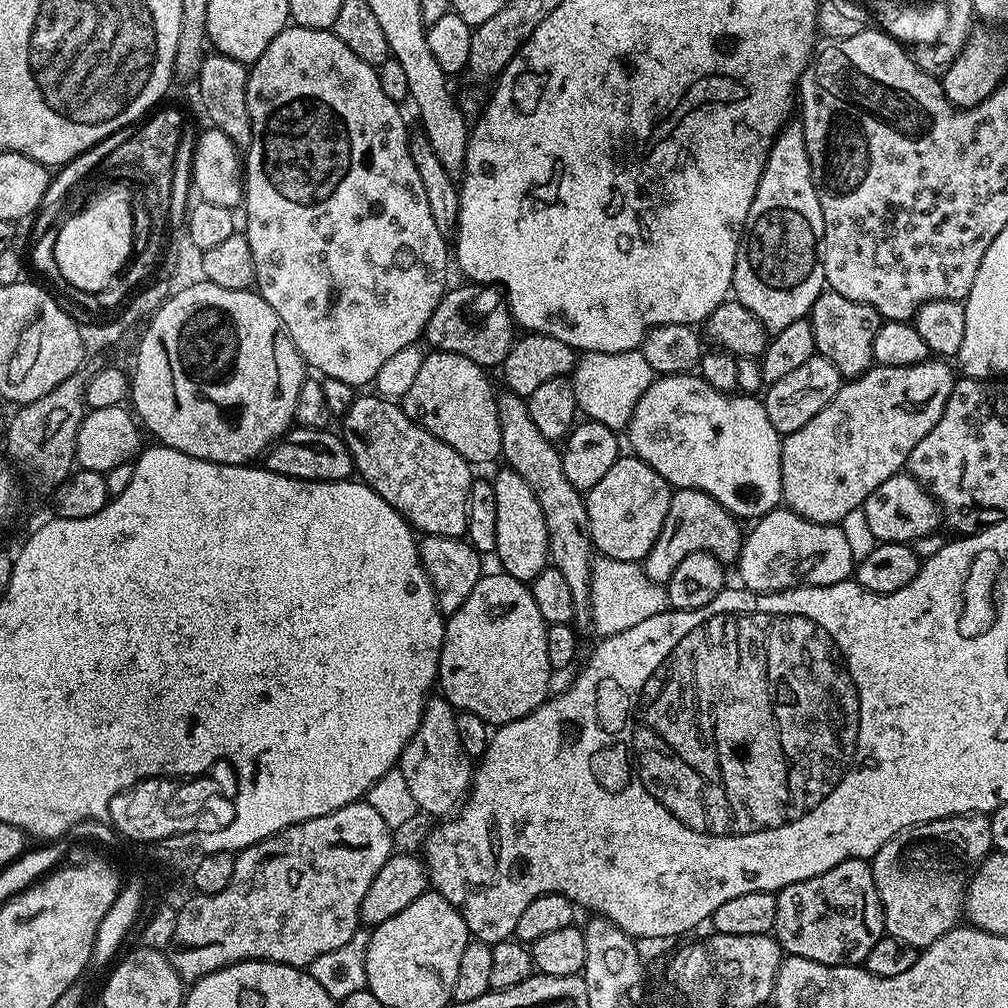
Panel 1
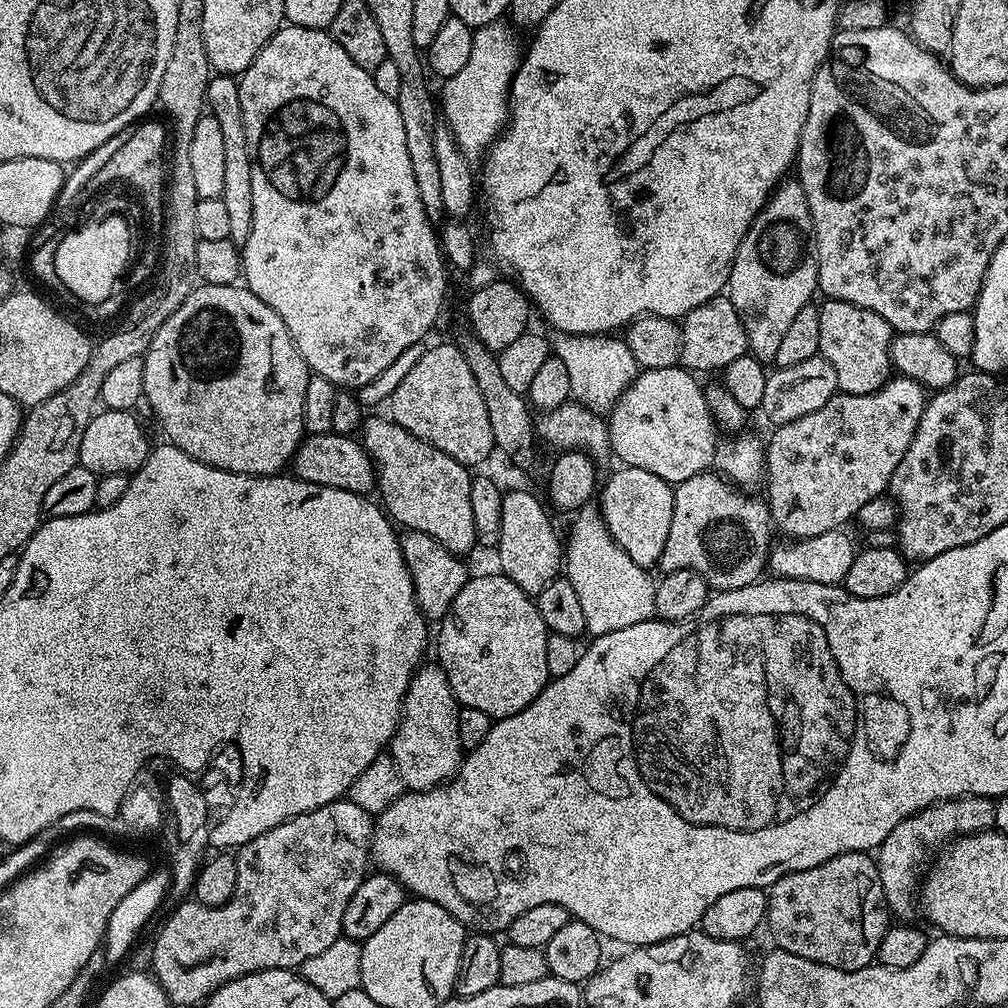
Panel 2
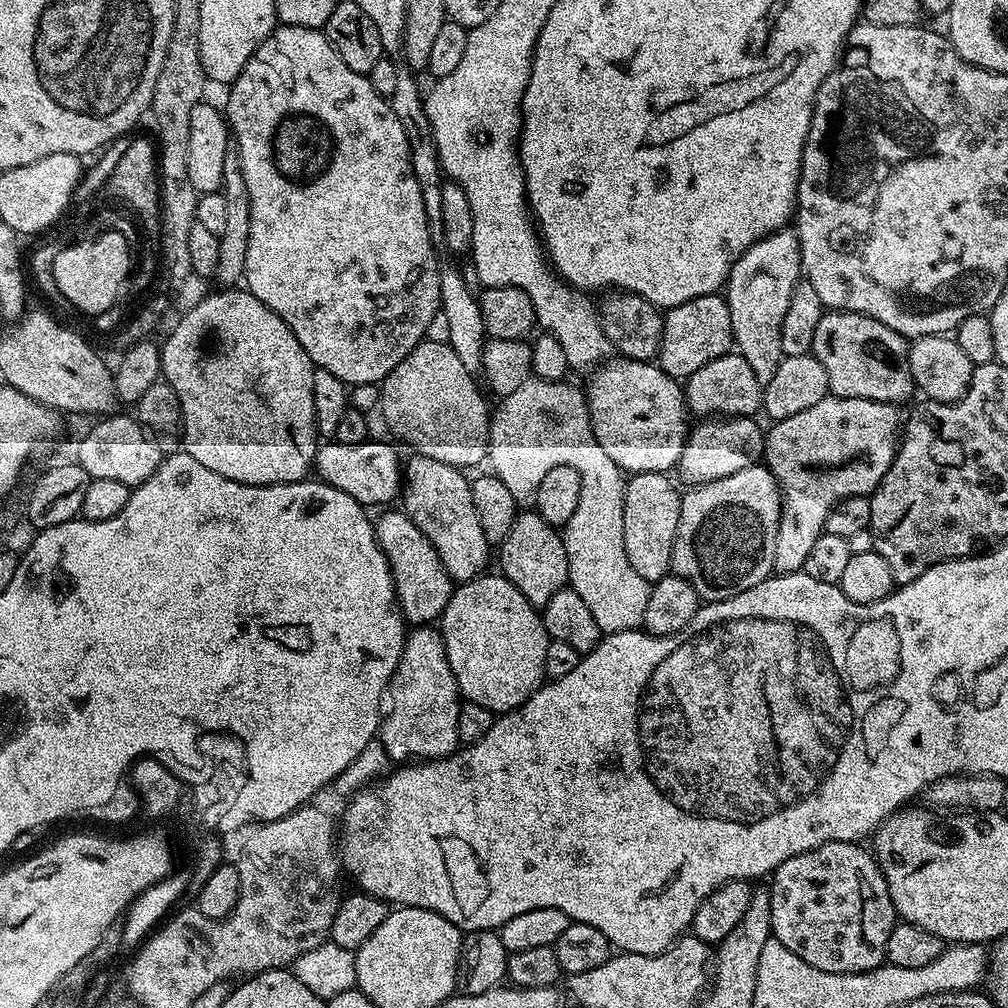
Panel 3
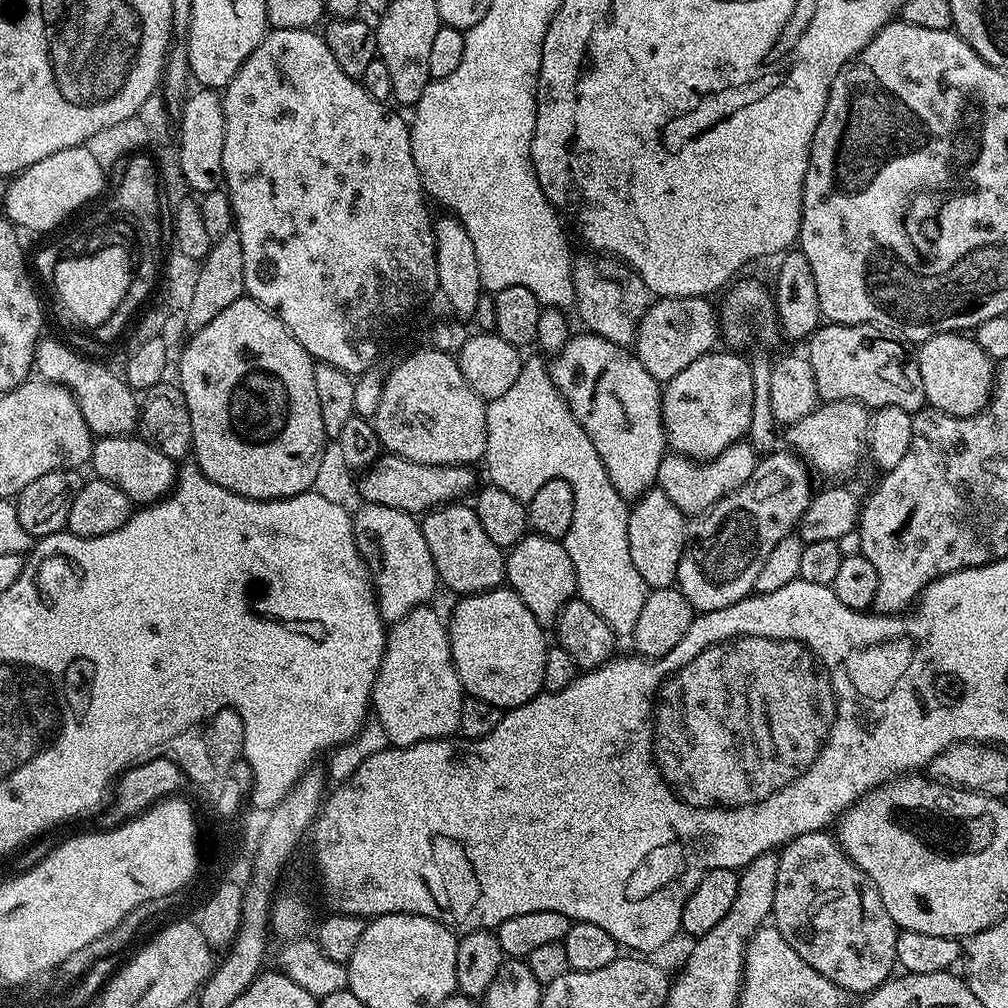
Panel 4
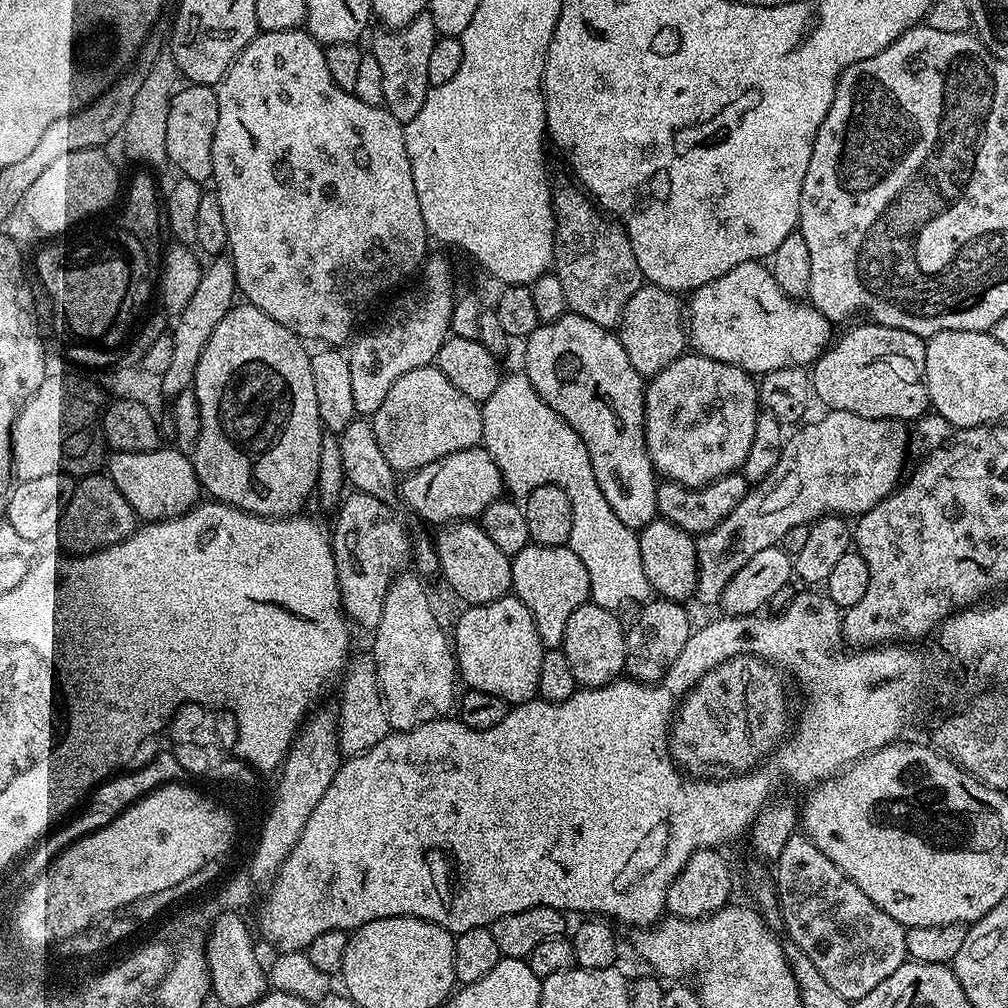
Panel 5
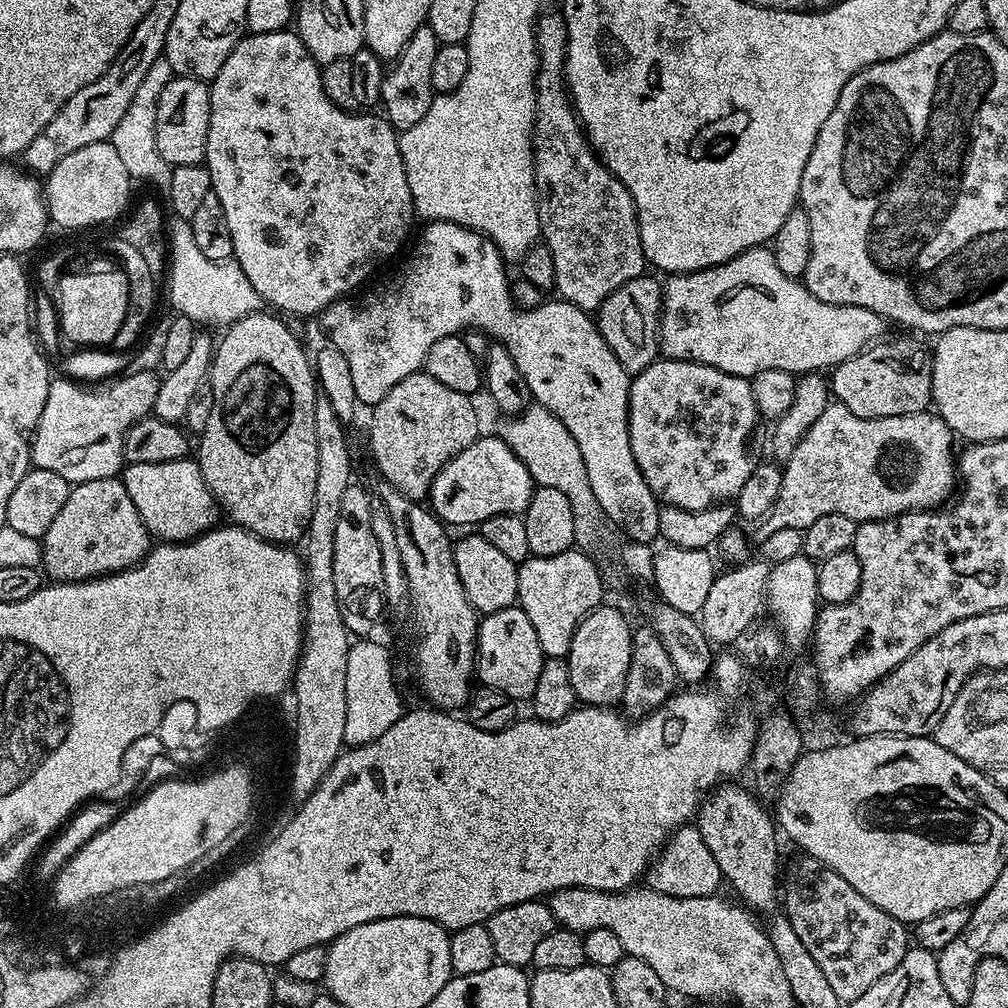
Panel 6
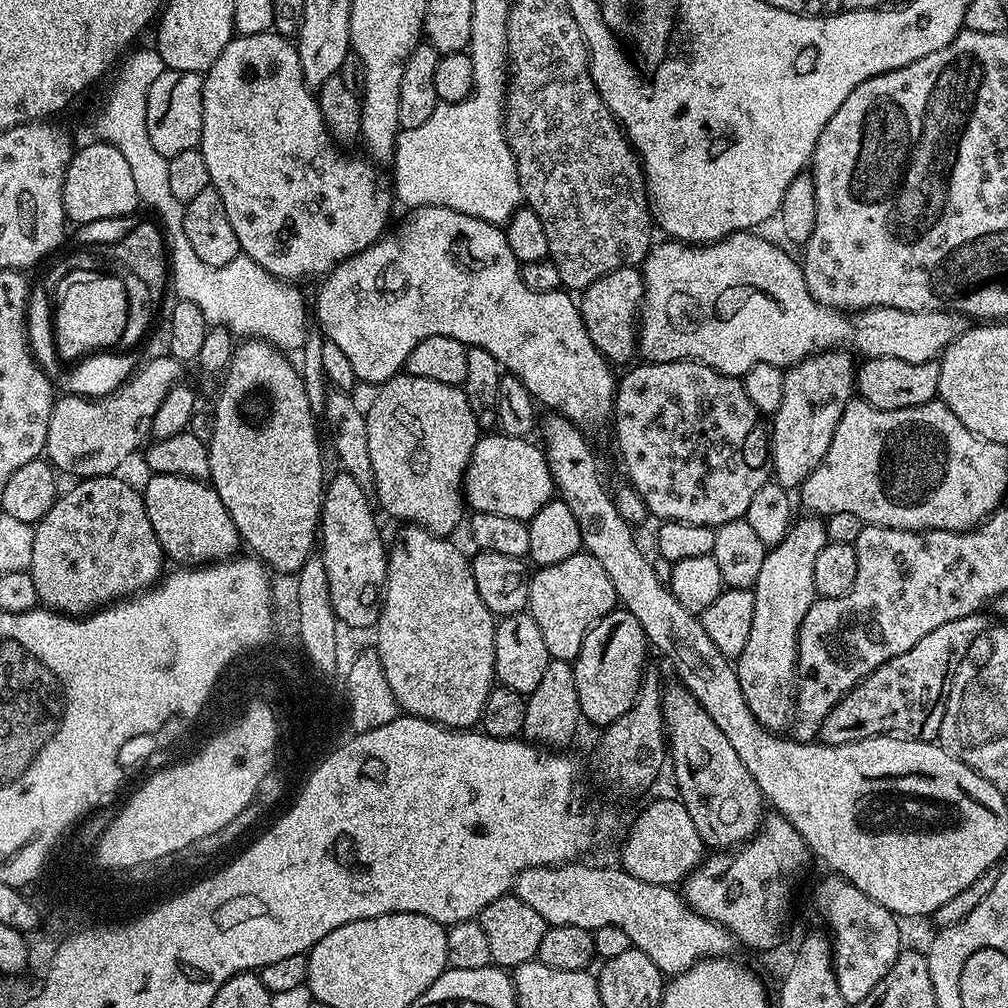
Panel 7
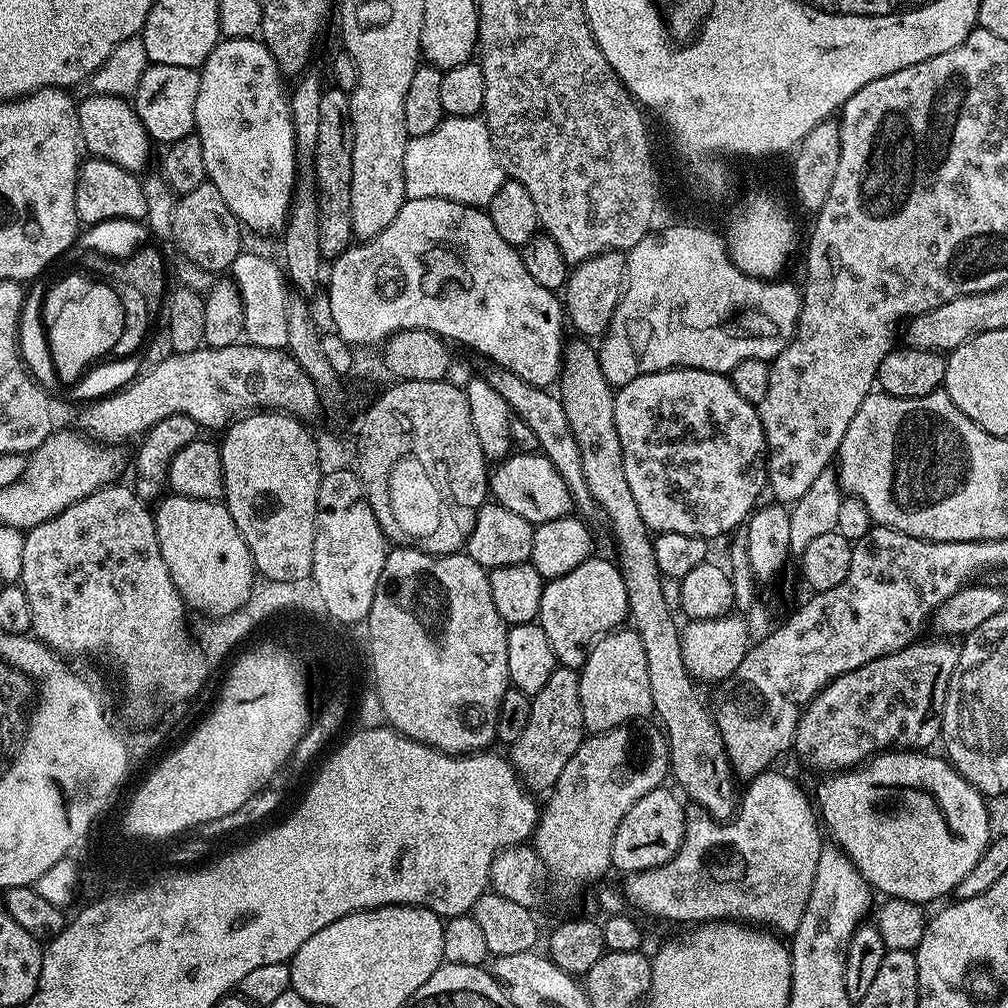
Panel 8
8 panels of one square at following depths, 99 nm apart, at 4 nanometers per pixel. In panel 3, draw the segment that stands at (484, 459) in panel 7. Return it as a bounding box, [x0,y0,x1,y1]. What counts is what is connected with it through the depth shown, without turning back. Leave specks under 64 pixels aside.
[314,438,402,506]

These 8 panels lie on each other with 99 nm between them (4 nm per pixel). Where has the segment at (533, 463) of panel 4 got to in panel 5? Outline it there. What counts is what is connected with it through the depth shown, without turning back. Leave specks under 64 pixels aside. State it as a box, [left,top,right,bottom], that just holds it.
[482,375,650,610]

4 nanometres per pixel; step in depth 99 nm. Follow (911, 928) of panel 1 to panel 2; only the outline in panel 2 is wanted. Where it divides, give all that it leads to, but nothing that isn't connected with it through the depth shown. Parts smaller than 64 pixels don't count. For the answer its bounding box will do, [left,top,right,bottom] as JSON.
[875,796,996,922]

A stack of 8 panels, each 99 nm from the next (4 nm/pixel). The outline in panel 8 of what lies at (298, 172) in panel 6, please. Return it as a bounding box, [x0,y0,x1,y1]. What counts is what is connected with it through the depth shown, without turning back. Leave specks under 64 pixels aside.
[194,38,298,233]

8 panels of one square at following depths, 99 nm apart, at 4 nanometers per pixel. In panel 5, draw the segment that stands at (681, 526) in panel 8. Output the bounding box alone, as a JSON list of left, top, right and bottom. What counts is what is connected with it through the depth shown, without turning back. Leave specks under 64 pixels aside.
[644,354,761,488]

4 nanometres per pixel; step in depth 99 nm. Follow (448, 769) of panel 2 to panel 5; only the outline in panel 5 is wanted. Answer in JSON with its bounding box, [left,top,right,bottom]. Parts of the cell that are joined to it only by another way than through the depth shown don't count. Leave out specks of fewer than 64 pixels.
[370,571,458,732]

